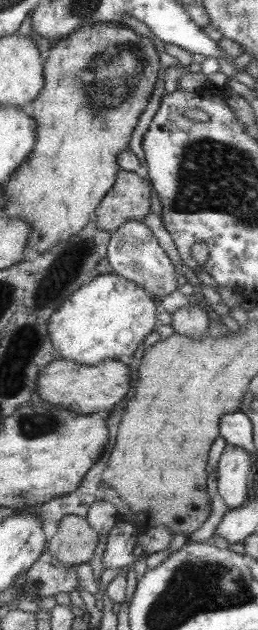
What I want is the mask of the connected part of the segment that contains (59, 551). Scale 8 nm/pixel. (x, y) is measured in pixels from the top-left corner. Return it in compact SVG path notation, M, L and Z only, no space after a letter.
M66 514L60 518L58 530L46 541L48 552L62 565L88 562L96 550L98 536L86 518Z

